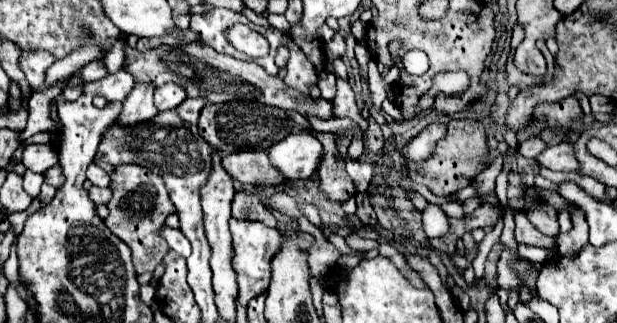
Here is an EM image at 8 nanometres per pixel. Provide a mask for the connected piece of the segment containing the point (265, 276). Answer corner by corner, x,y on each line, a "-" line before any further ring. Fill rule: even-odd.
230,219
230,231
232,231
232,239
234,239
234,269
238,273
238,285
240,285
238,301
244,307
248,307
250,299
254,299
256,295
264,295
268,291
268,283
270,283
270,275
272,275
270,261
280,251
280,245
284,243
284,239
276,229
270,229
258,221

